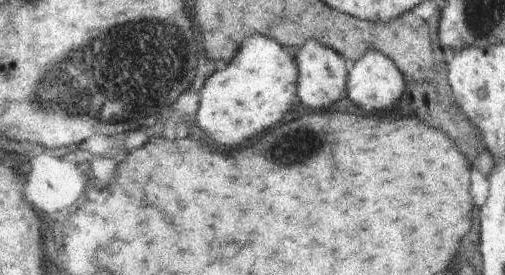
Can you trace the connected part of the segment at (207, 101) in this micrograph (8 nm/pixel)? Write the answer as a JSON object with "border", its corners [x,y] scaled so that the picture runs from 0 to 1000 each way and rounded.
{"border":[[[525,131],[481,145],[465,218],[450,233],[442,262],[418,269],[398,320],[390,407],[394,465],[430,524],[461,538],[501,487],[556,444],[556,429],[592,371],[588,189],[580,175],[568,182]]]}

